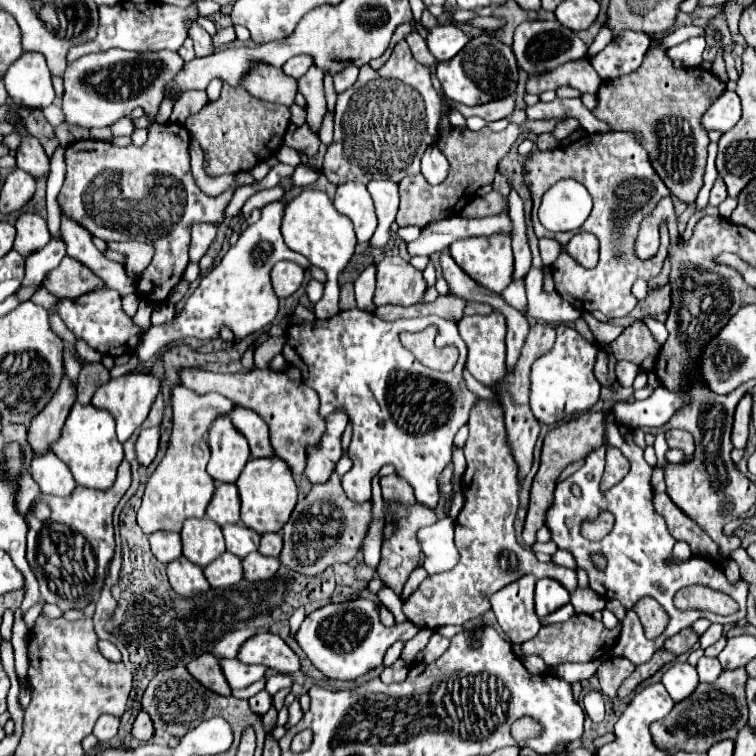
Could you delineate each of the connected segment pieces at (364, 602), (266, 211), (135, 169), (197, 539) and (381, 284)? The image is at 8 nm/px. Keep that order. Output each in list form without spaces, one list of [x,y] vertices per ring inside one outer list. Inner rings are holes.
[[[354,599],[344,603],[330,603],[312,611],[296,633],[298,645],[304,649],[316,669],[328,679],[354,681],[374,667],[382,665],[386,649],[402,639],[412,639],[420,628],[410,621],[384,627],[378,619],[378,603],[368,599]]]
[[[270,203],[270,205],[262,207],[260,221],[250,225],[240,235],[240,239],[228,249],[228,253],[222,257],[222,261],[208,275],[202,277],[200,285],[186,299],[186,305],[176,315],[176,319],[172,323],[164,323],[160,327],[148,329],[140,347],[136,349],[136,355],[142,361],[148,361],[160,349],[168,347],[170,343],[180,343],[188,337],[218,339],[222,327],[228,327],[234,333],[236,341],[242,341],[248,335],[266,329],[278,313],[278,299],[276,299],[276,295],[272,291],[272,283],[270,283],[272,267],[278,261],[294,261],[304,269],[310,267],[306,257],[302,257],[286,247],[282,233],[280,233],[282,215],[284,215],[284,203]]]
[[[152,123],[148,129],[148,141],[142,147],[116,147],[106,141],[74,141],[66,149],[66,181],[62,185],[62,191],[58,195],[60,213],[80,223],[90,235],[102,239],[102,241],[152,241],[156,247],[154,259],[150,267],[142,273],[140,281],[136,283],[136,291],[142,299],[152,299],[152,303],[166,301],[174,285],[180,283],[182,273],[190,261],[188,247],[190,247],[190,227],[194,223],[222,223],[224,221],[224,209],[228,207],[234,189],[242,185],[252,185],[254,177],[250,173],[238,173],[236,185],[230,187],[230,195],[222,193],[218,197],[208,197],[202,193],[190,173],[190,155],[188,155],[188,143],[190,135],[184,125],[178,123]]]
[[[188,519],[180,531],[180,537],[182,555],[200,567],[210,565],[226,551],[222,529],[210,519]]]
[[[384,257],[376,263],[376,291],[374,303],[380,305],[400,305],[410,307],[422,301],[426,291],[426,281],[422,271],[404,261],[402,257]]]

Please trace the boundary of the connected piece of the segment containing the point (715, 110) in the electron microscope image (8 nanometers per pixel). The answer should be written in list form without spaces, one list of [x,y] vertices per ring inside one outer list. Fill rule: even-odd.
[[[726,89],[724,95],[720,95],[712,107],[704,113],[704,127],[710,129],[718,129],[718,131],[728,131],[732,129],[732,125],[740,119],[740,99],[734,91]]]

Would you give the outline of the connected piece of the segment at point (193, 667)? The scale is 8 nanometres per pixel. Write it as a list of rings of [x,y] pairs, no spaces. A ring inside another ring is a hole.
[[[204,653],[194,661],[190,661],[188,671],[190,675],[196,675],[196,679],[200,679],[200,683],[204,683],[204,687],[208,687],[210,691],[216,691],[218,695],[224,695],[224,697],[232,695],[232,689],[222,673],[218,659],[212,657],[210,653]]]

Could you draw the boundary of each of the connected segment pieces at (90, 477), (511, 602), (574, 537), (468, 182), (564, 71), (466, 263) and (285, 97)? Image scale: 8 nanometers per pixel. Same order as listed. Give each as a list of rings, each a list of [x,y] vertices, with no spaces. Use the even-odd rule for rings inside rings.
[[[74,403],[60,439],[54,441],[50,445],[52,453],[56,457],[60,457],[72,471],[74,481],[78,485],[84,487],[92,487],[92,489],[108,489],[112,487],[114,479],[116,479],[116,469],[120,465],[120,461],[124,459],[124,451],[122,445],[116,439],[114,433],[114,423],[112,423],[112,415],[108,415],[108,411],[92,407],[92,405],[80,405]]]
[[[524,575],[490,599],[498,625],[514,645],[532,639],[540,629],[540,619],[534,613],[534,583],[534,575]]]
[[[606,411],[606,423],[604,423],[604,433],[608,433],[608,445],[618,447],[622,451],[622,455],[630,461],[630,471],[628,475],[614,485],[608,491],[600,491],[600,477],[604,473],[604,455],[606,455],[606,447],[598,447],[596,451],[592,451],[586,457],[586,463],[568,479],[564,479],[562,483],[556,485],[556,493],[554,493],[554,505],[548,509],[548,527],[552,531],[552,541],[558,545],[558,549],[568,549],[574,553],[578,567],[588,571],[590,577],[590,587],[594,593],[598,593],[604,599],[618,599],[624,607],[626,607],[626,617],[622,621],[622,633],[620,639],[616,641],[616,645],[612,647],[612,655],[614,657],[626,657],[630,659],[634,665],[646,663],[656,649],[660,649],[664,645],[664,639],[676,635],[676,631],[690,627],[696,619],[706,617],[712,623],[732,623],[732,621],[740,621],[746,617],[746,583],[738,581],[736,585],[730,585],[724,577],[722,571],[716,571],[714,563],[708,557],[690,557],[680,565],[670,565],[668,557],[674,545],[672,535],[668,535],[666,523],[660,515],[656,515],[656,511],[652,511],[652,485],[650,485],[650,477],[652,477],[652,467],[644,461],[642,457],[642,449],[634,443],[632,439],[632,429],[618,425],[616,417],[612,411]],[[576,483],[582,489],[582,497],[574,497],[570,493],[570,485]],[[600,511],[610,511],[616,521],[614,521],[614,529],[606,535],[606,539],[602,541],[588,541],[580,535],[580,523],[584,519],[592,519],[596,517]],[[592,553],[600,553],[606,559],[606,569],[598,569],[590,555]],[[684,585],[708,585],[710,589],[718,589],[718,591],[726,591],[726,595],[730,595],[736,603],[738,603],[738,611],[722,617],[710,611],[679,611],[673,603],[674,595],[678,589],[682,589]],[[642,597],[652,597],[656,601],[662,603],[662,607],[668,613],[668,625],[666,631],[656,637],[656,639],[646,639],[642,623],[634,611],[634,605],[642,599]]]
[[[544,119],[544,121],[524,121],[524,129],[522,125],[514,125],[510,123],[502,133],[494,133],[490,127],[484,127],[478,133],[472,131],[458,131],[452,129],[450,135],[442,135],[440,141],[436,143],[440,147],[440,151],[446,153],[446,159],[450,159],[450,173],[448,179],[440,185],[430,185],[424,177],[408,177],[400,183],[400,211],[398,211],[398,225],[406,227],[406,225],[416,225],[416,227],[426,227],[428,223],[436,221],[436,219],[446,219],[452,215],[458,215],[458,211],[462,211],[476,195],[476,189],[482,185],[492,185],[498,163],[502,161],[502,157],[510,151],[512,143],[522,135],[522,133],[534,133],[534,135],[542,135],[542,133],[552,133],[556,123],[560,123],[562,119]]]
[[[578,59],[572,63],[564,63],[548,73],[530,75],[526,81],[526,93],[540,95],[546,89],[558,89],[558,87],[574,87],[580,93],[596,93],[600,87],[600,77],[596,75],[594,67],[588,59]]]
[[[490,235],[490,237],[472,237],[472,239],[462,239],[452,243],[450,247],[452,259],[460,265],[462,271],[466,271],[476,283],[484,285],[486,289],[494,293],[502,293],[510,283],[512,283],[512,273],[514,273],[514,257],[512,257],[512,247],[510,239],[506,235]]]
[[[264,63],[256,67],[256,71],[248,75],[248,79],[244,79],[244,89],[262,101],[270,101],[286,107],[294,103],[294,95],[298,91],[296,79],[284,75],[282,69],[264,67]]]

